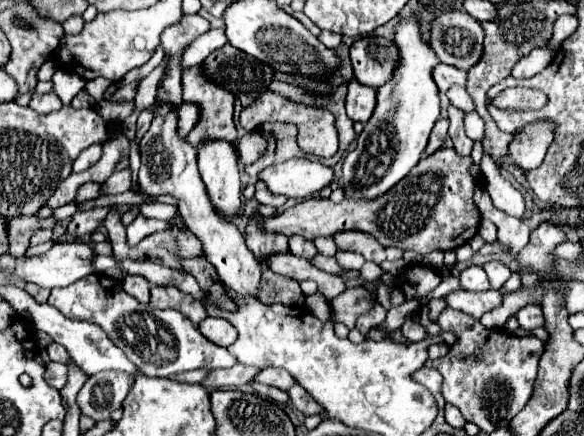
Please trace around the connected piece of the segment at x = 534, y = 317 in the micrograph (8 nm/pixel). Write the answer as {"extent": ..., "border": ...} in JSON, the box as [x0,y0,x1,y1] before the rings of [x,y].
{"extent":[518,305,544,331],"border":[[[526,305],[524,309],[518,311],[518,323],[524,331],[532,331],[538,327],[544,327],[544,315],[542,315],[542,307],[538,305]]]}

